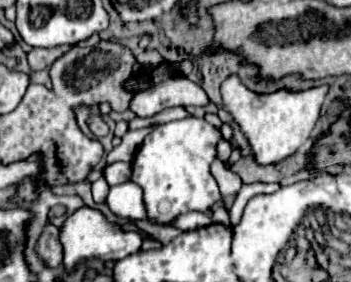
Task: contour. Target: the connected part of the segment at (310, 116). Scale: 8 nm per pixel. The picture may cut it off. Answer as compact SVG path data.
M236 75L228 77L222 83L224 109L232 115L232 119L238 123L240 131L248 139L254 161L258 165L280 163L282 159L296 153L298 147L310 139L310 133L318 121L320 107L324 103L326 93L328 87L314 87L300 93L276 91L272 95L256 95L254 91L246 89Z

